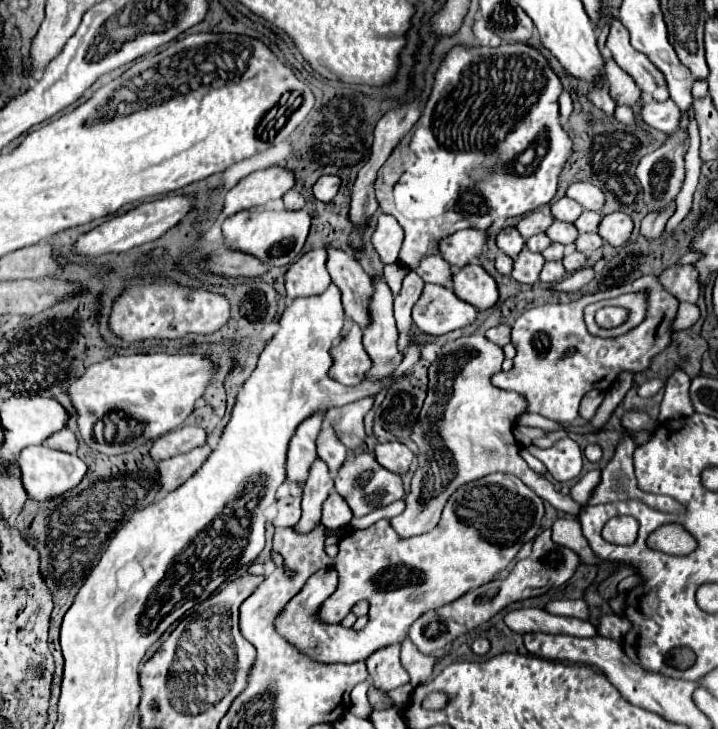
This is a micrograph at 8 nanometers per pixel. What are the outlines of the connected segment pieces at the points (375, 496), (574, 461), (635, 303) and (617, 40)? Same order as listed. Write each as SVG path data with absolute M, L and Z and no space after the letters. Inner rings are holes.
M362 449L354 451L356 459L354 463L344 463L340 467L340 471L336 473L334 477L334 485L336 485L336 491L344 497L344 501L350 505L354 517L362 517L374 509L380 509L380 507L386 507L398 499L404 497L404 489L402 489L402 479L400 475L394 475L386 469L382 469L376 461L374 461L374 455L372 453L364 453Z
M568 437L560 439L550 449L540 449L536 445L528 445L528 451L546 465L546 469L550 471L550 475L556 481L562 481L562 483L572 481L582 471L582 451L580 451L578 443Z
M636 291L636 293L626 293L626 295L620 295L616 299L608 299L608 301L598 301L598 303L592 303L584 309L584 317L586 317L586 327L592 335L596 337L604 337L604 339L612 339L612 337L620 337L628 331L632 331L634 327L638 327L644 319L646 319L646 313L648 313L648 293L646 291ZM604 305L614 305L614 307L624 307L630 311L628 315L628 321L616 329L600 329L594 321L594 313L598 309L602 309Z
M614 21L610 27L606 47L610 49L614 61L636 81L642 93L650 95L654 101L670 99L664 75L650 65L650 59L644 53L630 45L630 35L626 33L626 27L618 25L618 21Z

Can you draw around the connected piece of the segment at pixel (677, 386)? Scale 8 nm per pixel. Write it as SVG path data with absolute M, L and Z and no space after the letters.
M677 369L664 389L664 399L660 405L660 415L658 421L670 421L670 419L678 419L678 417L688 417L694 413L690 395L688 395L688 387L690 387L690 377L682 369Z

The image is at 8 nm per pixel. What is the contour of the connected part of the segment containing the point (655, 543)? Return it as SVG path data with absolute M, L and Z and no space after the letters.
M666 523L648 537L648 545L668 555L683 556L693 552L697 542L678 523Z

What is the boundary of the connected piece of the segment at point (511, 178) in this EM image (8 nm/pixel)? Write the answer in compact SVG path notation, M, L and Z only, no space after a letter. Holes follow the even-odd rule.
M500 45L498 49L486 49L486 47L464 49L464 47L454 47L446 55L446 59L442 61L440 71L436 75L434 95L426 101L420 119L416 121L414 129L410 131L410 137L404 139L398 145L398 149L392 153L392 157L386 161L386 165L380 169L376 185L374 185L378 201L380 201L380 209L384 213L394 215L398 219L398 223L402 225L402 229L404 229L404 245L402 245L402 251L400 251L400 263L404 263L408 269L416 269L416 265L420 263L420 259L424 255L438 253L436 245L438 245L438 241L444 235L460 231L460 229L480 229L480 231L486 231L494 223L496 217L524 215L524 213L534 211L536 207L548 203L556 195L558 175L560 175L566 159L572 153L572 141L570 141L568 133L562 129L560 119L558 119L558 97L560 97L560 93L562 93L560 79L550 69L548 61L536 49L532 49L528 45ZM482 171L488 171L486 179L478 179L478 175Z

